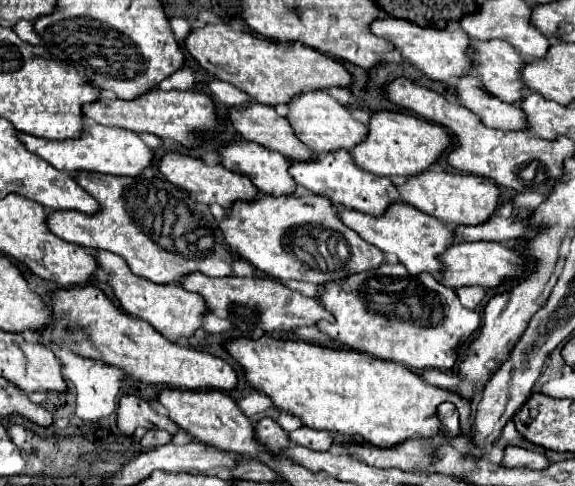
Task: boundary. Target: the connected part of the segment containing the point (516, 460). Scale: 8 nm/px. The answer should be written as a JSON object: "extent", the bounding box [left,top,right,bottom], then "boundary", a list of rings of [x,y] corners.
{"extent":[501,447,549,469],"boundary":[[[507,447],[505,449],[505,457],[501,461],[501,465],[507,467],[529,467],[529,469],[545,469],[549,465],[549,461],[535,451],[527,451],[521,447]]]}

